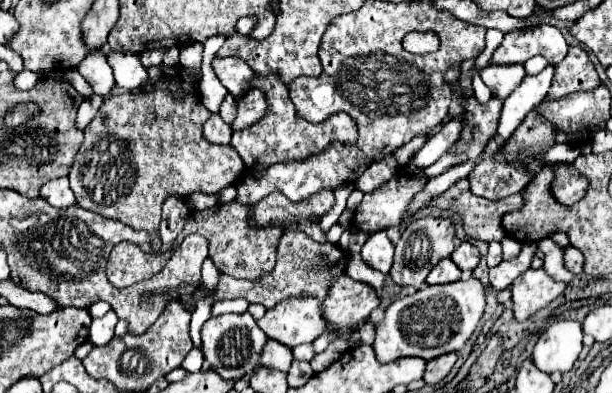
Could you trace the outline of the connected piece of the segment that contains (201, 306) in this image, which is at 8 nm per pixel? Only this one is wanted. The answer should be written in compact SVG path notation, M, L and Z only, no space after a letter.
M201 300L199 304L195 305L190 322L190 336L195 346L201 346L200 331L205 321L211 317L212 306L213 302L211 300Z

